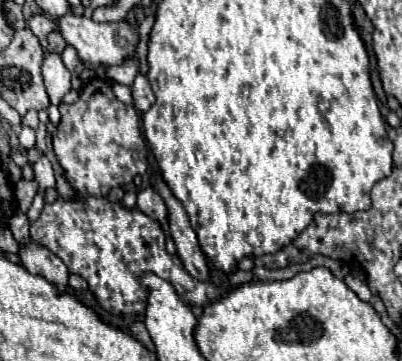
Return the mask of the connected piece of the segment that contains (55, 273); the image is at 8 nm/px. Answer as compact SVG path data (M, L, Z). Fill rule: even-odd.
M30 242L28 246L22 246L20 258L30 274L44 276L58 288L60 294L68 292L68 268L56 254L52 254L44 246L38 246L36 242Z

